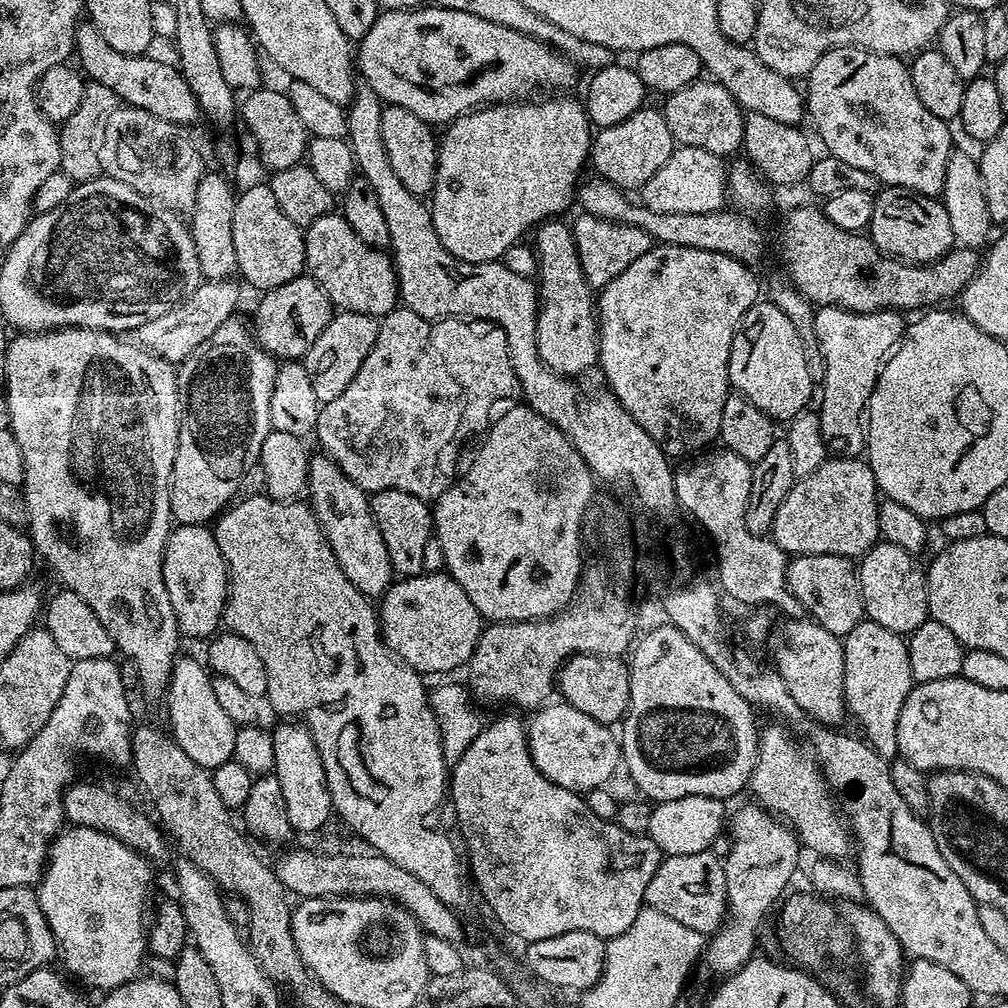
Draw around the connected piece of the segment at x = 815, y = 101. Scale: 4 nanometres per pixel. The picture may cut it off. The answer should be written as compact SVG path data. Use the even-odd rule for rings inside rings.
M851 46L832 48L806 77L806 112L828 147L827 155L866 170L881 185L939 197L948 155L954 150L951 127L922 106L908 70L899 56Z

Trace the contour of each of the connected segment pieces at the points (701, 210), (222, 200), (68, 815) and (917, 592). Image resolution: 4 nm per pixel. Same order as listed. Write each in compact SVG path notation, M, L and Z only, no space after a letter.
M694 146L673 147L670 158L650 182L642 189L642 202L650 210L662 214L706 214L719 212L725 207L728 195L728 174L721 157L710 150L698 150Z
M205 171L204 177L198 182L198 194L190 213L190 231L194 238L194 250L198 250L201 277L227 280L236 272L234 206L237 195L237 189L232 189L231 182L220 172Z
M73 782L64 789L64 818L69 825L78 828L94 828L99 832L109 832L135 852L141 852L149 862L157 862L168 852L168 844L161 825L151 815L139 812L128 800L123 800L116 792L103 788L100 784L80 784Z
M883 542L876 543L869 552L859 557L860 589L867 619L901 634L916 632L918 626L929 619L928 577L925 565L916 560L919 559L913 553L902 550L902 546Z

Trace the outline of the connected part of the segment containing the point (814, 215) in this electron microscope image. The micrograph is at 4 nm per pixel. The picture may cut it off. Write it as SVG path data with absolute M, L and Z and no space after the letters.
M819 207L796 208L784 220L780 228L780 260L784 263L783 271L787 279L807 298L813 306L825 308L845 308L847 312L886 312L895 310L901 314L928 310L939 300L959 297L961 290L971 282L982 260L971 248L953 247L942 259L930 264L913 264L895 256L885 256L876 243L867 235L859 232L838 230Z

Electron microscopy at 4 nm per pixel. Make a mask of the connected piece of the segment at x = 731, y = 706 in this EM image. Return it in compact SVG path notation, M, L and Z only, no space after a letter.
M661 622L644 637L640 636L631 656L628 715L622 721L618 739L623 767L628 767L628 776L640 791L637 793L652 802L687 796L709 796L727 801L735 792L743 788L745 791L752 779L756 757L760 755L760 728L752 705L726 682L726 678L722 678L714 662L710 662L710 658L706 658L706 654L702 654L702 650L698 650L698 646L687 640L682 630L673 624Z

